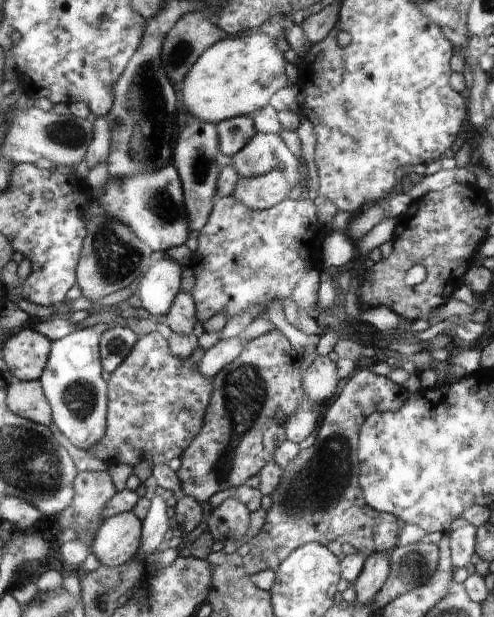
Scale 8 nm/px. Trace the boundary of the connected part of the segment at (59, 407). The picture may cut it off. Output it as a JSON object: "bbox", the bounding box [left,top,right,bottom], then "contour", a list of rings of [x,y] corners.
{"bbox":[38,322,108,450],"contour":[[[105,322],[98,323],[54,341],[53,358],[48,358],[44,373],[38,379],[48,402],[53,404],[52,422],[73,446],[81,450],[99,444],[107,432],[108,388],[101,378],[103,370],[99,358],[99,338],[105,328],[108,328]]]}

